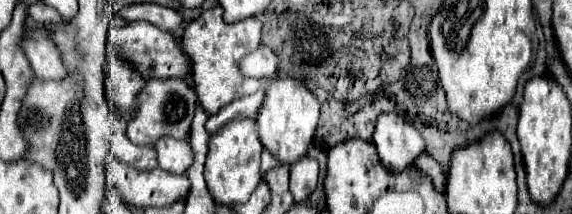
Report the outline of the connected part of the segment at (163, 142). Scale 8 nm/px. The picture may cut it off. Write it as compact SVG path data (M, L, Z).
M163 137L153 147L155 147L155 153L157 153L157 161L159 161L161 171L181 175L191 165L193 151L191 151L191 145L185 143L185 141Z

